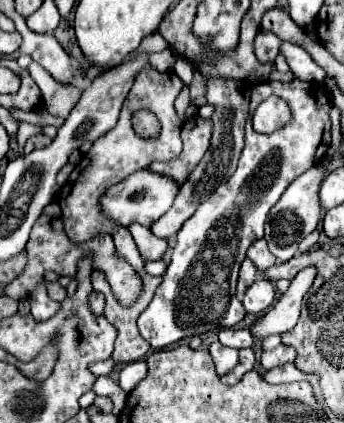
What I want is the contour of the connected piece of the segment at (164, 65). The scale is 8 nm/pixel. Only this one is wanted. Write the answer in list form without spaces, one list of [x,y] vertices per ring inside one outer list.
[[[166,48],[162,52],[156,52],[156,54],[154,52],[150,54],[150,66],[156,68],[156,70],[160,70],[160,72],[172,70],[174,64],[176,64],[176,54],[170,48]]]

